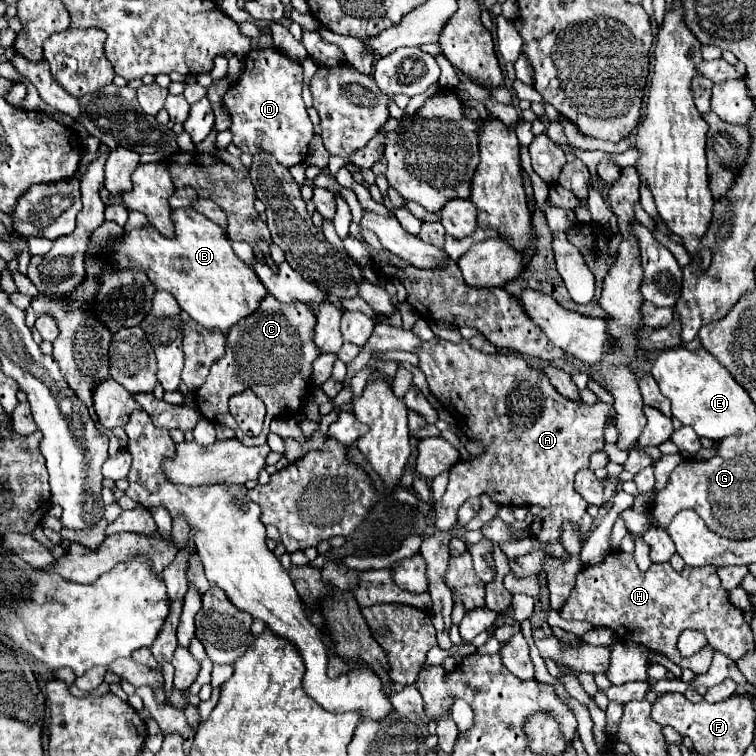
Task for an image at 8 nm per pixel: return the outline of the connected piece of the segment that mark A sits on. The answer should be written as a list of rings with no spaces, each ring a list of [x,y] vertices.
[[[434,338],[430,342],[424,342],[420,352],[416,354],[420,358],[420,370],[426,374],[426,380],[430,384],[430,392],[454,416],[454,420],[460,422],[462,434],[466,434],[468,438],[476,438],[486,446],[486,452],[482,456],[474,458],[470,464],[456,464],[450,470],[450,480],[444,496],[432,504],[434,526],[438,530],[452,528],[456,524],[456,512],[464,500],[488,494],[494,502],[504,506],[540,506],[542,512],[530,524],[530,532],[542,542],[560,540],[560,530],[564,522],[578,526],[578,530],[586,536],[594,520],[586,512],[588,503],[580,498],[580,494],[574,492],[574,474],[580,468],[588,466],[588,458],[592,452],[604,448],[604,428],[608,422],[614,422],[614,408],[604,402],[572,402],[570,398],[564,398],[548,382],[548,378],[542,372],[534,370],[524,358],[502,352],[496,356],[488,356],[480,350],[474,350],[468,340],[452,344],[448,340]]]

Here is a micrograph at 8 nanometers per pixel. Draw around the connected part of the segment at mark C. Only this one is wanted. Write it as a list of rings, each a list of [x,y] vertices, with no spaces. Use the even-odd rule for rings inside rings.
[[[270,294],[260,302],[260,308],[240,320],[232,330],[226,334],[226,354],[218,362],[212,364],[210,374],[206,378],[206,384],[196,392],[196,406],[204,418],[210,422],[226,424],[232,428],[230,422],[230,412],[228,412],[228,398],[232,394],[238,394],[246,388],[250,388],[264,404],[266,404],[266,418],[264,418],[264,430],[262,434],[268,434],[270,422],[280,416],[280,414],[296,414],[302,404],[302,394],[306,392],[310,384],[310,374],[312,374],[312,362],[320,356],[320,350],[314,346],[312,336],[314,336],[314,326],[316,326],[316,314],[302,302],[296,304],[282,304]]]

